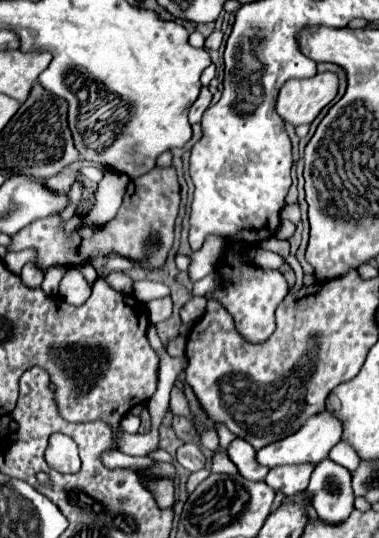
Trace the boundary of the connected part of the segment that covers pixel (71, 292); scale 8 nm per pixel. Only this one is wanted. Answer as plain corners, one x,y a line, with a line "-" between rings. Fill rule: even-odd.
69,268
59,284
59,296
73,306
81,306
91,296
91,286
77,268

